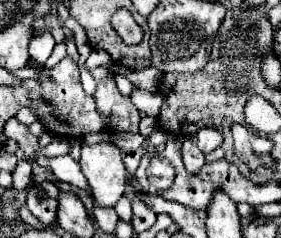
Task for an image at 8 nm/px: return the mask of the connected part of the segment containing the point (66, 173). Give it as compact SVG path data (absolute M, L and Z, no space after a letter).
M69 155L57 156L53 158L43 157L36 159L36 162L43 167L50 167L56 179L75 185L87 192L93 201L91 188L85 176L82 174L79 164Z

